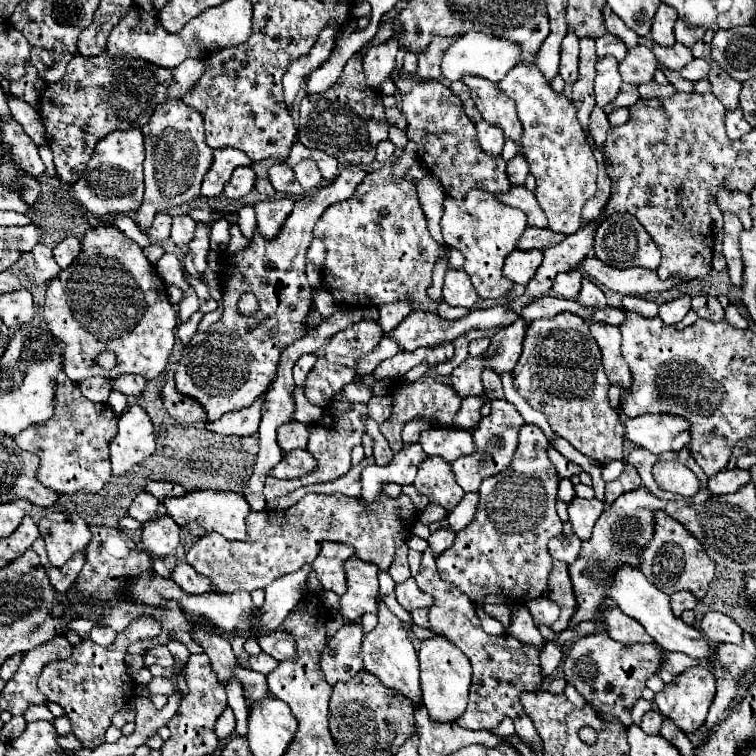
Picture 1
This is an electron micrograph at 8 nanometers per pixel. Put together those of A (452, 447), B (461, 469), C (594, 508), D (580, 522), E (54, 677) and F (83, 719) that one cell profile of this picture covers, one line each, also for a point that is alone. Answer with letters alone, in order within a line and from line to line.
A
B
C D
E F

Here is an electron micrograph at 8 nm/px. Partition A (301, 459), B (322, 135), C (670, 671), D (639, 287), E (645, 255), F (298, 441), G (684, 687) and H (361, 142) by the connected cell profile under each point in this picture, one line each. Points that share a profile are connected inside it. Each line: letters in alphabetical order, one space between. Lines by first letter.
A
B H
C
D
E
F
G

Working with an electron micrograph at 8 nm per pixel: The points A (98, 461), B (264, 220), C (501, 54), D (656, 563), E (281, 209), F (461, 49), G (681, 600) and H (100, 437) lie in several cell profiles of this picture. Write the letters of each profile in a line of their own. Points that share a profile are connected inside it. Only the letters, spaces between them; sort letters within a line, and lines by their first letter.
A H
B E
C F
D
G

